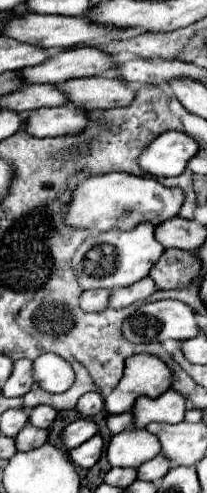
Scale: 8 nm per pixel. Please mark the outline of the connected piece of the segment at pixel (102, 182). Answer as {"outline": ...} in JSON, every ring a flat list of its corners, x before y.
{"outline":[[106,173,98,177,84,179,72,195,66,207,66,223,80,229,90,229,92,233,102,233,108,229,132,229,142,221,160,225,178,215,184,205,184,193,176,187,164,187,154,177,136,177,128,173]]}

